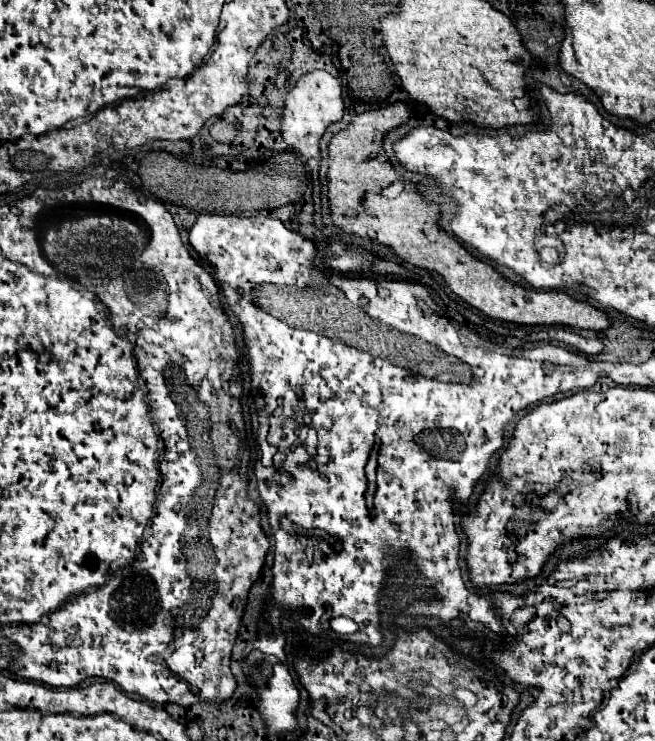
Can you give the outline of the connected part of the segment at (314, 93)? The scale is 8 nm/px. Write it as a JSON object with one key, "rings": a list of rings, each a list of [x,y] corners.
{"rings":[[[315,70],[315,72],[301,76],[297,86],[287,94],[285,106],[283,106],[283,116],[281,116],[281,120],[283,120],[281,134],[283,134],[285,142],[289,146],[293,146],[295,152],[299,152],[299,156],[305,160],[305,164],[309,164],[311,168],[317,170],[317,162],[321,158],[319,142],[321,142],[325,130],[333,122],[341,120],[341,116],[343,116],[343,88],[339,84],[339,80],[333,78],[325,70]]]}

